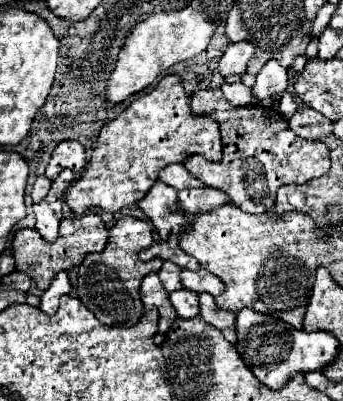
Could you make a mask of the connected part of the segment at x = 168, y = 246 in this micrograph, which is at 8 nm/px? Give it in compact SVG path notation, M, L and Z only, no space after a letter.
M170 236L170 240L154 242L150 248L144 248L142 252L138 252L138 256L142 256L142 260L150 260L150 258L170 260L170 262L178 264L180 268L188 268L188 270L198 270L200 268L198 260L194 260L190 254L180 250L178 236Z

